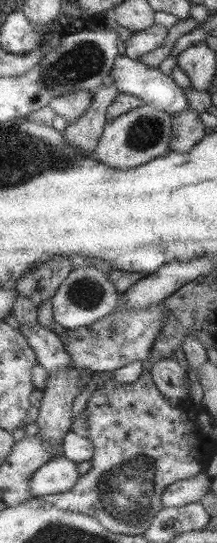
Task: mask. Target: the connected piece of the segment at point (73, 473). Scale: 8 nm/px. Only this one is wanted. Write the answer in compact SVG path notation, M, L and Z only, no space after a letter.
M63 456L47 461L42 466L30 478L33 497L65 493L74 487L76 481L79 480L76 463Z

